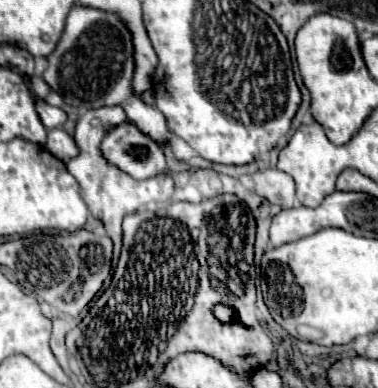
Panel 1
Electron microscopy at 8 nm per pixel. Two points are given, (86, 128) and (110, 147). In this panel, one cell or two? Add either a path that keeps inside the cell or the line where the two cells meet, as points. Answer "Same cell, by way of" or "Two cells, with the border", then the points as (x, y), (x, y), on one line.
Two cells, with the border (127, 121), (119, 126), (111, 127), (111, 130), (107, 131), (107, 134), (103, 137), (99, 149), (107, 163), (118, 167), (121, 171), (134, 178)

